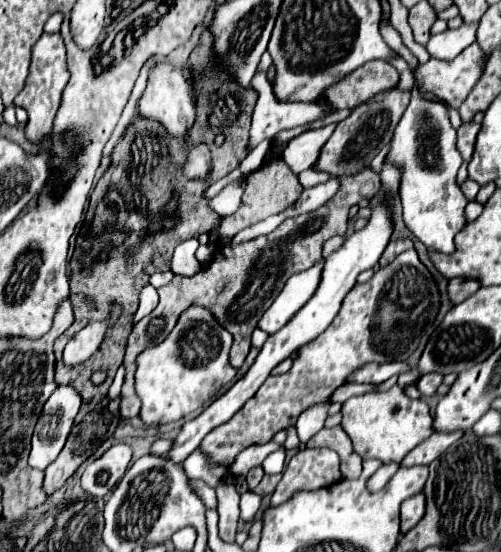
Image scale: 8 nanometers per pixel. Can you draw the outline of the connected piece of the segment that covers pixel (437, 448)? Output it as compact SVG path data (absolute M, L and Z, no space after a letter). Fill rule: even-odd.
M433 433L427 441L417 445L401 465L411 467L411 465L429 465L433 459L437 459L451 443L455 443L463 433Z

